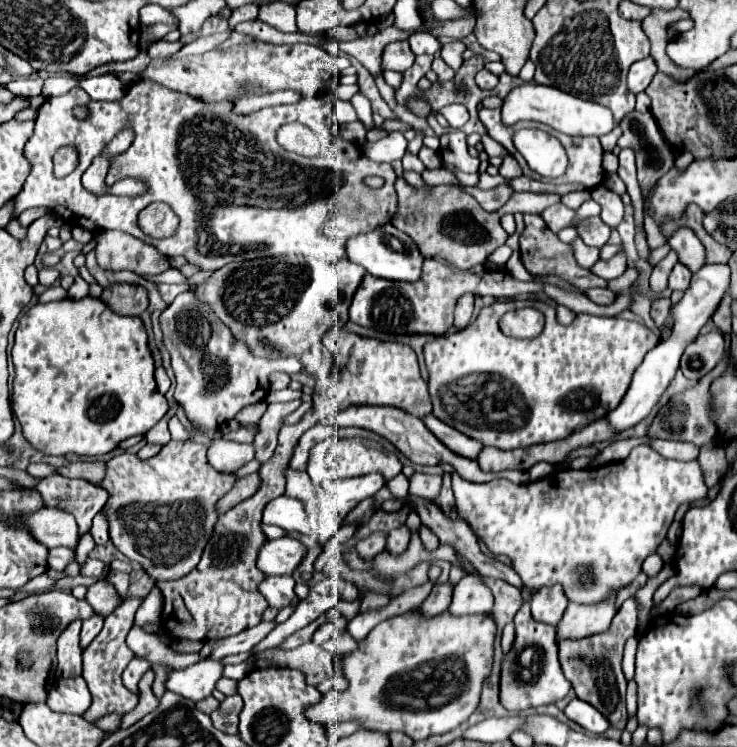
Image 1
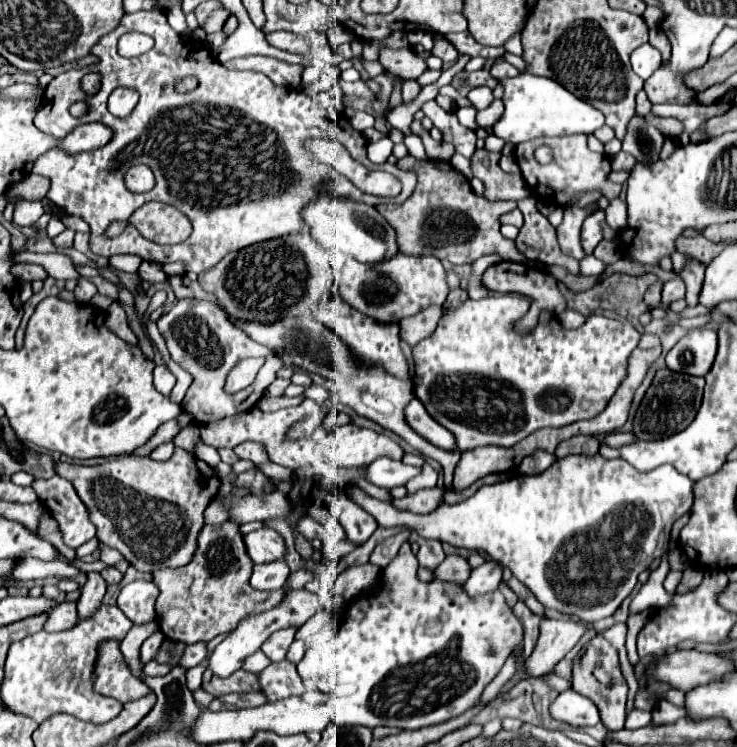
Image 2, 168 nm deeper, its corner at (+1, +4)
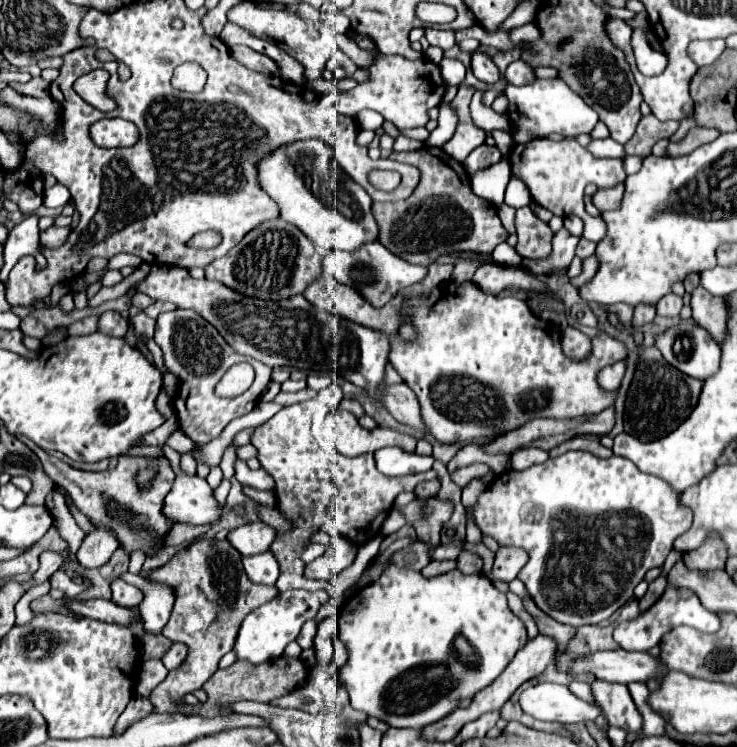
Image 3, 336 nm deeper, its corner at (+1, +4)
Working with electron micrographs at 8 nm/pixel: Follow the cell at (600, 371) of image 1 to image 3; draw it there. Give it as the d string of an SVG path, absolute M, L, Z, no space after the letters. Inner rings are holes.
M443 282L435 286L425 300L413 300L409 308L413 310L409 310L411 314L407 314L405 322L415 324L419 336L413 342L403 342L399 334L395 334L395 338L391 336L389 362L417 394L423 420L441 444L475 444L513 432L533 418L571 420L599 414L615 404L617 390L603 390L597 382L597 374L601 368L627 358L627 346L607 332L599 332L591 338L589 356L573 360L561 348L561 330L533 316L525 300L513 294L485 294L473 282Z

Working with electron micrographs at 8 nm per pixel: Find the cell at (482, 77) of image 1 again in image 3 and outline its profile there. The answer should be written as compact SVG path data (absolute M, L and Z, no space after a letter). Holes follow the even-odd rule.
M515 60L507 66L505 70L505 78L515 84L515 86L521 86L521 84L529 84L531 80L535 80L533 76L533 68L529 64L525 64L523 60Z

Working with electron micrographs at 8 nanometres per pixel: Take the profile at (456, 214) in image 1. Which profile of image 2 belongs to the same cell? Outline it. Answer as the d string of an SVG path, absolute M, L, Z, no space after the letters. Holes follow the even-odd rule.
M411 154L397 160L397 166L415 170L419 176L415 192L403 204L379 204L379 214L397 232L399 252L409 256L435 256L451 264L471 264L481 256L499 254L503 260L525 262L527 258L517 252L515 242L503 238L499 232L499 216L517 208L513 200L491 202L477 196L469 180L457 172L447 160L417 160Z

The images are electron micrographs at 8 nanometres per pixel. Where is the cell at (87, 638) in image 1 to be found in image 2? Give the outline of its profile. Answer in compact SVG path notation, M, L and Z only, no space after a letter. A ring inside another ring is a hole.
M99 572L87 574L87 582L81 588L81 598L77 602L79 618L87 618L91 612L95 612L95 608L101 606L101 600L105 596L105 588L107 588L107 582L103 580L103 576Z

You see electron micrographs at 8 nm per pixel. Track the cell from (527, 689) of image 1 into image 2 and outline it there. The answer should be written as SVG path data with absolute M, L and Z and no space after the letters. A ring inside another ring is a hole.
M517 602L517 604L513 606L513 612L515 612L515 616L519 616L519 618L523 620L523 624L525 624L525 638L523 638L523 648L525 648L525 652L523 652L523 656L529 656L531 650L535 648L535 644L537 644L537 638L539 638L541 616L533 614L523 602Z

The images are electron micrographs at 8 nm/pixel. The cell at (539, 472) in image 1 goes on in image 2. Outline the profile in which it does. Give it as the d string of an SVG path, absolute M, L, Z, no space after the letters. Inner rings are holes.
M537 450L537 452L533 452L531 456L527 456L523 462L521 462L521 466L519 466L519 472L521 474L541 474L541 472L545 472L553 462L555 462L555 454L547 454L545 450Z

